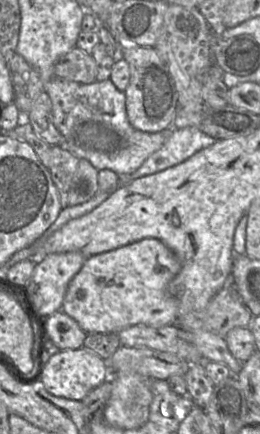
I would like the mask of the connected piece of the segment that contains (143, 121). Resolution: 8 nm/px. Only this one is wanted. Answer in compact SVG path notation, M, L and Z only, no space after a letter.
M122 46L120 49L122 58L130 67L130 82L124 91L130 124L143 132L163 131L173 122L178 106L178 93L166 61L154 47Z

